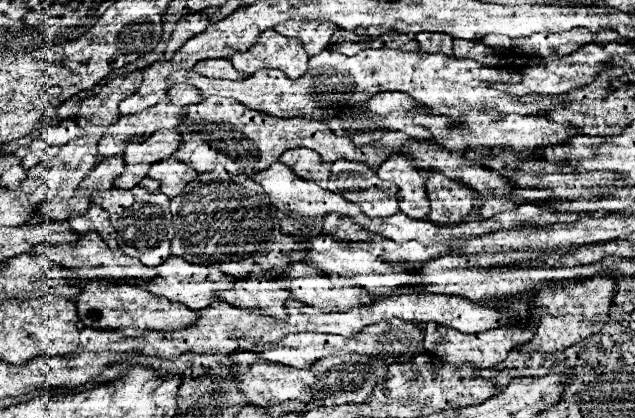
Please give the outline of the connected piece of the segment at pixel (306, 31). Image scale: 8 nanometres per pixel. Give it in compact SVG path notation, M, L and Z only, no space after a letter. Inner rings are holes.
M290 20L290 22L278 24L274 30L280 32L282 36L286 36L286 38L300 40L306 54L316 56L328 46L330 36L334 34L336 26L320 24L320 22L296 22L296 20Z

